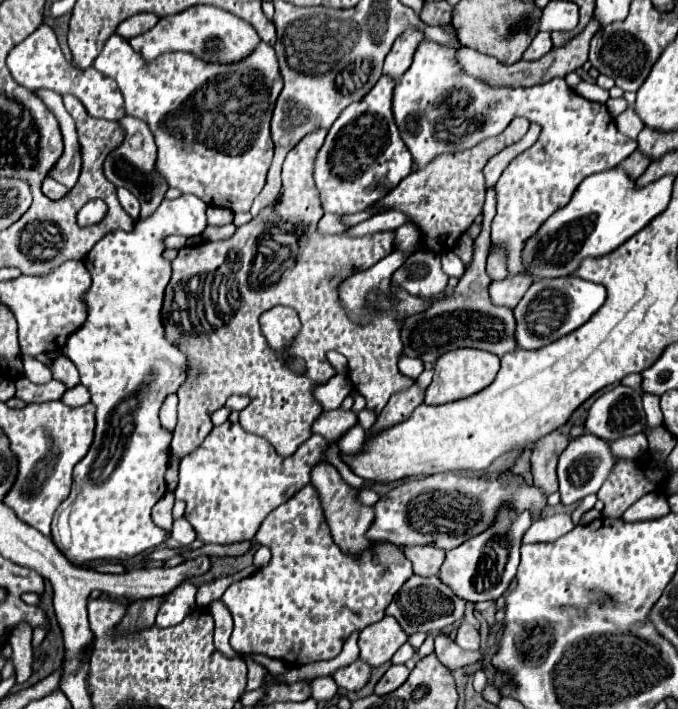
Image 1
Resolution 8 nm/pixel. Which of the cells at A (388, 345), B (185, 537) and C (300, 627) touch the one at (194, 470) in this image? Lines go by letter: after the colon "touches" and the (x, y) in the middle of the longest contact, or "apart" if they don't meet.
A: touches (270, 443)
B: touches (191, 526)
C: touches (277, 507)

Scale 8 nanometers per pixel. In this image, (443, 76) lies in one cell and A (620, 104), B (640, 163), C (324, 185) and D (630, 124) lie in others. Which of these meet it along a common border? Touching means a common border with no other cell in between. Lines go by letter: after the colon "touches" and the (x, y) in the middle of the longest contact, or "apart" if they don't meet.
A: touches (609, 111)
B: touches (625, 158)
C: touches (398, 129)
D: touches (621, 132)

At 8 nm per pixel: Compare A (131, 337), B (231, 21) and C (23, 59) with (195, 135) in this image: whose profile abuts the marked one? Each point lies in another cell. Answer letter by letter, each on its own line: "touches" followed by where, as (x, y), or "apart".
A: touches (197, 197)
B: touches (189, 53)
C: touches (115, 83)

